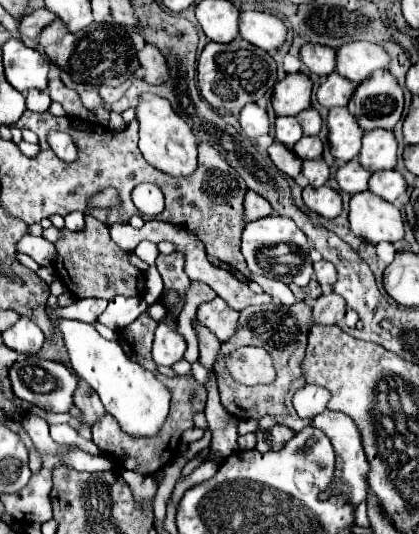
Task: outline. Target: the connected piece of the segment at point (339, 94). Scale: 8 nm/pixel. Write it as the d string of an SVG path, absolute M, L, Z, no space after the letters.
M331 73L325 79L321 79L321 85L317 89L317 101L331 109L331 107L345 107L349 103L349 97L353 95L357 85L353 85L349 79L341 77L339 73Z

